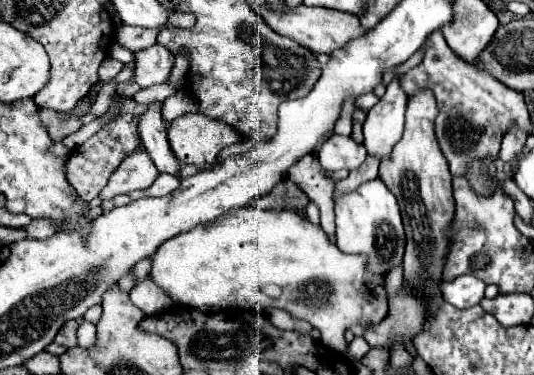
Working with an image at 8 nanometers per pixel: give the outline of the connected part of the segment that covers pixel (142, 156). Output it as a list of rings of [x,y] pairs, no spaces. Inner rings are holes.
[[[140,145],[114,171],[114,177],[110,177],[110,183],[100,191],[98,199],[104,201],[104,199],[112,199],[118,193],[130,193],[134,189],[148,189],[156,181],[158,175],[160,173],[154,161],[150,159],[146,147]]]

